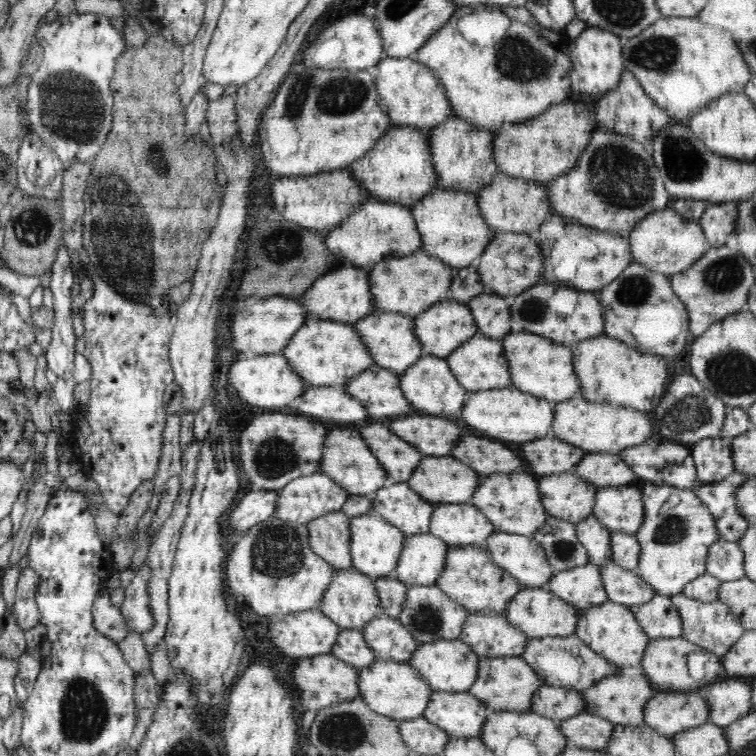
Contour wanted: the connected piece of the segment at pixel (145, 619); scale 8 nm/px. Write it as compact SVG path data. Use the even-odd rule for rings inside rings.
M146 558L130 584L123 588L124 602L119 609L124 617L128 633L142 635L150 630L155 621L149 609L147 595L150 571Z

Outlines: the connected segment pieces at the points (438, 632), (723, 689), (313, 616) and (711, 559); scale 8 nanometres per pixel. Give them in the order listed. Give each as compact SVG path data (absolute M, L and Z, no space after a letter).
M435 584L431 586L409 585L398 619L418 643L428 643L460 639L462 625L468 615L461 604L450 598L448 594L444 594Z
M729 680L698 689L710 707L709 722L725 727L753 711L750 686L740 680Z
M319 608L306 612L288 615L274 615L270 618L270 640L272 644L290 658L314 657L332 652L340 634L341 628L332 622Z
M718 538L709 546L705 561L707 573L720 581L735 581L745 577L744 553L735 542Z

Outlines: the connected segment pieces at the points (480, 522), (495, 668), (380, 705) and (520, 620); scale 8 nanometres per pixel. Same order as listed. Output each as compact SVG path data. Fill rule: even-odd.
M471 502L437 504L430 517L429 533L450 547L484 545L493 532L492 523Z
M521 657L480 658L478 678L468 691L486 704L489 710L524 712L531 710L534 691L542 685L545 685L544 680Z
M376 660L370 667L358 670L358 686L362 701L370 709L397 722L423 717L432 690L422 675L410 664Z
M540 587L520 588L513 596L513 599L506 605L504 615L512 626L526 634L526 637L530 640L574 635L577 627L578 612L578 609L552 594L546 587Z

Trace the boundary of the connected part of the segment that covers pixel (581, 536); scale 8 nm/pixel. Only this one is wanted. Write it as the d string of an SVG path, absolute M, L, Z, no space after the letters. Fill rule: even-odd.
M592 514L575 524L577 539L585 546L589 562L603 567L610 563L611 544L609 530Z

